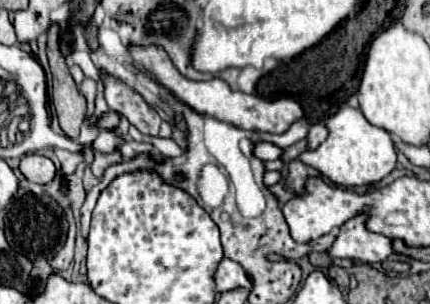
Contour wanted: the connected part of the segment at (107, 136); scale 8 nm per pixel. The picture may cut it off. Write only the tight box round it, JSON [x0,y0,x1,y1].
[90,131,120,153]

